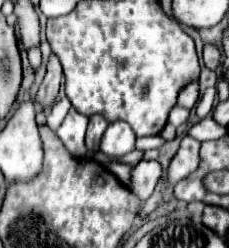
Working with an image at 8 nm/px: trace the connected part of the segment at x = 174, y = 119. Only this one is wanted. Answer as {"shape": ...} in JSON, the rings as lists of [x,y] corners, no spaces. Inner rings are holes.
{"shape":[[[176,104],[176,106],[170,110],[170,118],[168,118],[168,122],[174,124],[174,126],[180,126],[180,124],[184,124],[184,122],[188,120],[188,114],[190,114],[188,108]]]}

